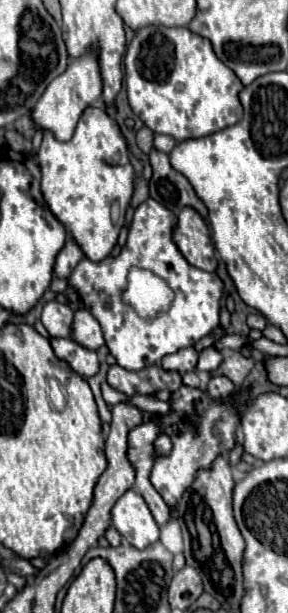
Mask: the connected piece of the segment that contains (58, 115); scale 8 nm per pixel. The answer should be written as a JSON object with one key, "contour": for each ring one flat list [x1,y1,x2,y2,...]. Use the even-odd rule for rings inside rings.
{"contour":[[89,53,85,57,71,59,67,71,49,83,45,93,39,97,39,101,31,109,31,119,37,129,51,131,55,139,67,141,73,137,73,131,83,111,91,103,95,103,99,97,101,97,101,75,99,75,99,65,97,65,97,55]]}

